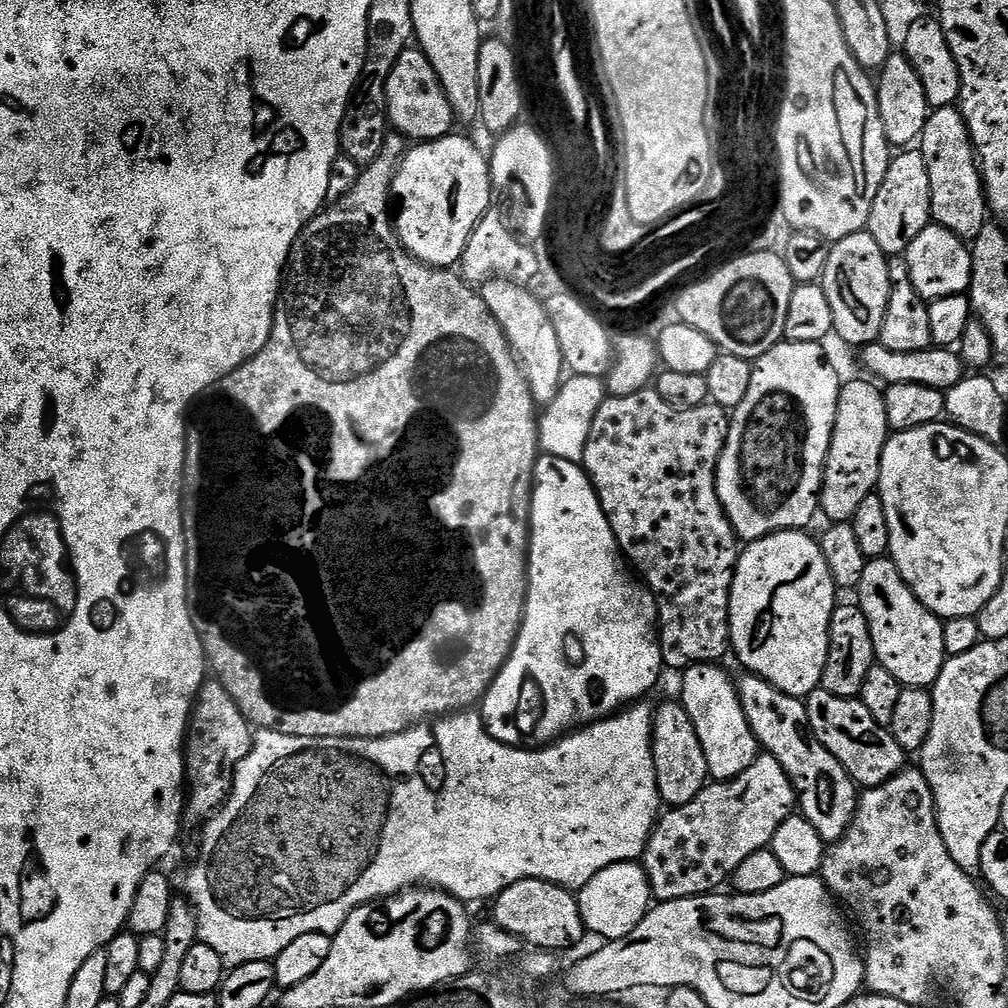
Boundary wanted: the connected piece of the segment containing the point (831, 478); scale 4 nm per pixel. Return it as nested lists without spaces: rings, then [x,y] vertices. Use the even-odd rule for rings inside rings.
[[[871,379],[852,380],[843,385],[836,407],[836,421],[832,427],[832,441],[828,457],[824,463],[824,485],[820,488],[819,511],[824,512],[832,522],[851,521],[854,510],[858,510],[858,505],[870,495],[877,491],[880,483],[880,467],[882,466],[882,450],[886,446],[890,435],[890,429],[886,418],[886,402],[884,392]]]

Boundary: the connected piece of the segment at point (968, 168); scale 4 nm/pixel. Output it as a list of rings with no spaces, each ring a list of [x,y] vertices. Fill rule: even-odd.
[[[959,107],[933,108],[929,111],[928,121],[918,141],[918,150],[924,156],[926,174],[930,174],[932,220],[965,242],[976,240],[978,234],[982,234],[982,226],[989,223],[990,209],[988,198],[984,195],[984,177],[980,174],[976,149],[972,147],[972,139]]]

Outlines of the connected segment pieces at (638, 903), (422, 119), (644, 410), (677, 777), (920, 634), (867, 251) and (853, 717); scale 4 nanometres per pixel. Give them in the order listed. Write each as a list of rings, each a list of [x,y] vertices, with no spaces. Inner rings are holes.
[[[636,862],[606,866],[606,870],[594,874],[594,878],[590,878],[590,882],[579,889],[578,899],[585,929],[591,935],[593,932],[601,936],[599,939],[604,942],[626,938],[626,934],[630,934],[630,930],[642,922],[654,904],[652,887],[648,884],[643,867]]]
[[[409,50],[398,58],[388,79],[388,115],[391,127],[399,135],[416,142],[437,140],[453,131],[452,107],[440,85],[434,66],[419,50]]]
[[[649,386],[642,389],[638,394],[630,394],[629,396],[609,395],[602,402],[602,406],[594,418],[594,426],[590,430],[590,438],[586,442],[586,454],[582,467],[592,480],[593,488],[596,489],[602,510],[612,527],[616,545],[619,546],[621,553],[626,557],[627,563],[639,573],[643,583],[656,597],[660,649],[662,650],[665,669],[668,670],[671,670],[671,668],[683,670],[695,664],[720,662],[723,661],[723,656],[729,655],[730,652],[730,637],[728,634],[730,590],[736,573],[736,562],[740,558],[742,548],[738,543],[736,531],[732,529],[732,523],[728,520],[728,515],[724,513],[724,507],[716,493],[716,471],[718,470],[720,455],[726,446],[729,423],[729,413],[714,403],[703,404],[694,410],[678,410],[674,406],[670,406],[670,402],[662,402],[662,394],[658,394],[655,387]]]
[[[673,702],[655,709],[652,718],[652,753],[658,790],[665,805],[679,806],[690,802],[690,798],[694,798],[694,794],[698,794],[709,783],[706,754],[702,754],[698,730],[694,730],[694,722],[690,722],[690,714],[686,714],[683,704]]]
[[[891,558],[869,560],[866,570],[862,570],[858,595],[858,603],[870,626],[876,663],[890,670],[905,688],[931,689],[946,659],[940,617],[922,606],[910,586],[906,586],[902,574],[898,574],[898,566]]]
[[[867,230],[850,234],[831,245],[830,262],[826,262],[822,287],[830,302],[830,310],[834,310],[834,332],[837,337],[840,335],[846,343],[857,344],[857,346],[874,344],[879,341],[882,322],[888,313],[892,279],[888,273],[888,257],[884,255],[882,246],[874,242],[874,238]]]
[[[815,688],[806,697],[808,705],[808,717],[812,732],[838,758],[838,762],[850,774],[850,778],[861,789],[877,788],[880,784],[885,784],[890,778],[894,778],[898,773],[903,772],[906,767],[906,754],[898,742],[894,742],[891,731],[883,728],[878,722],[874,722],[874,717],[870,715],[870,710],[862,706],[859,698],[847,700],[838,694],[830,694],[826,689]]]

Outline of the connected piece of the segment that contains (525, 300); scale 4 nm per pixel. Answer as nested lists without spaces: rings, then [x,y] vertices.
[[[491,279],[479,285],[478,293],[488,307],[489,314],[495,318],[503,339],[516,351],[515,359],[524,369],[524,376],[537,405],[547,406],[554,402],[560,386],[566,379],[566,365],[562,356],[562,346],[558,344],[558,333],[543,299],[539,300],[523,284],[515,284],[504,279]]]

